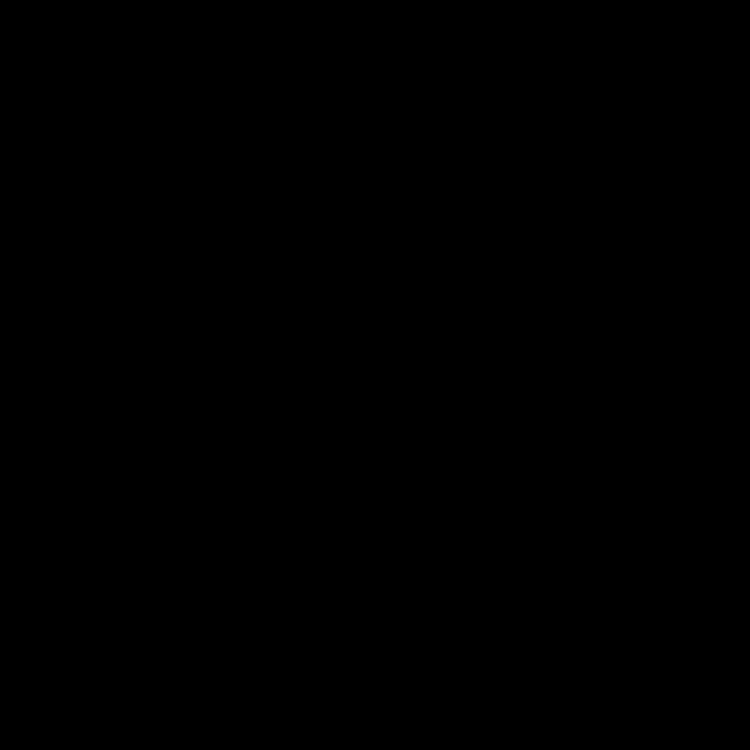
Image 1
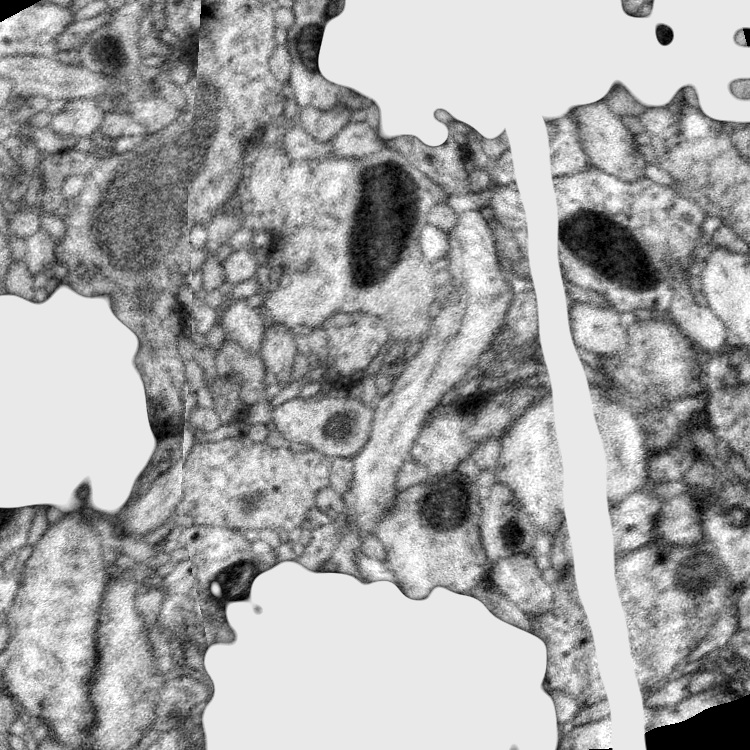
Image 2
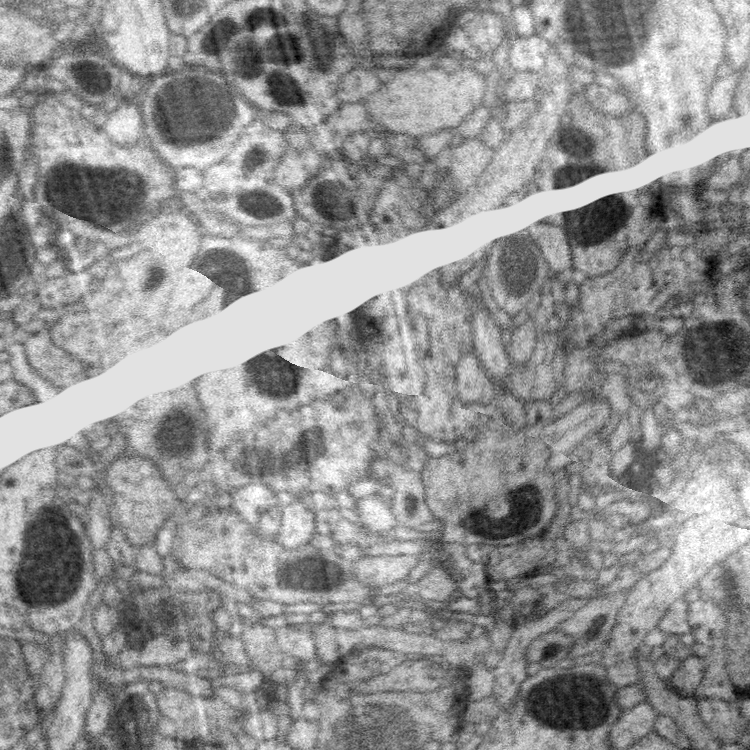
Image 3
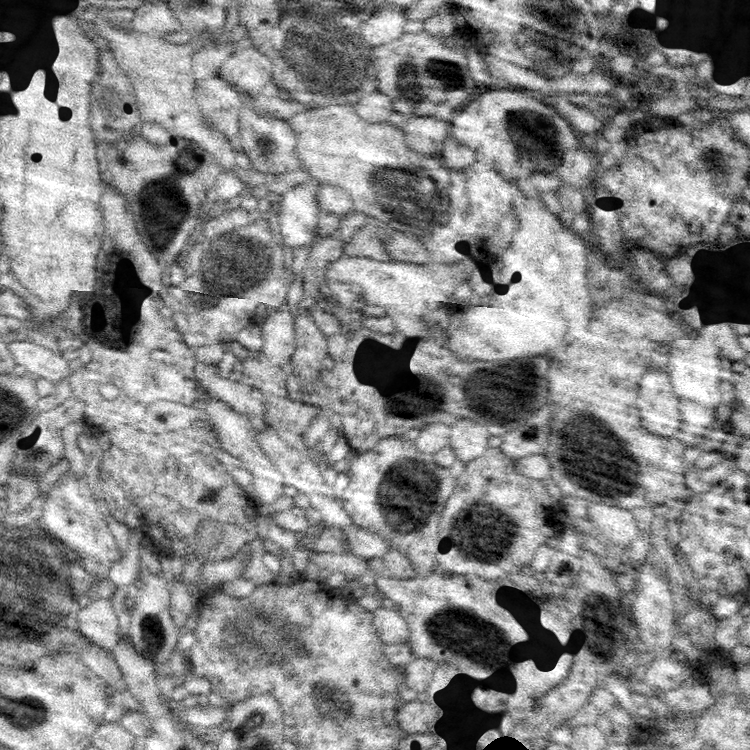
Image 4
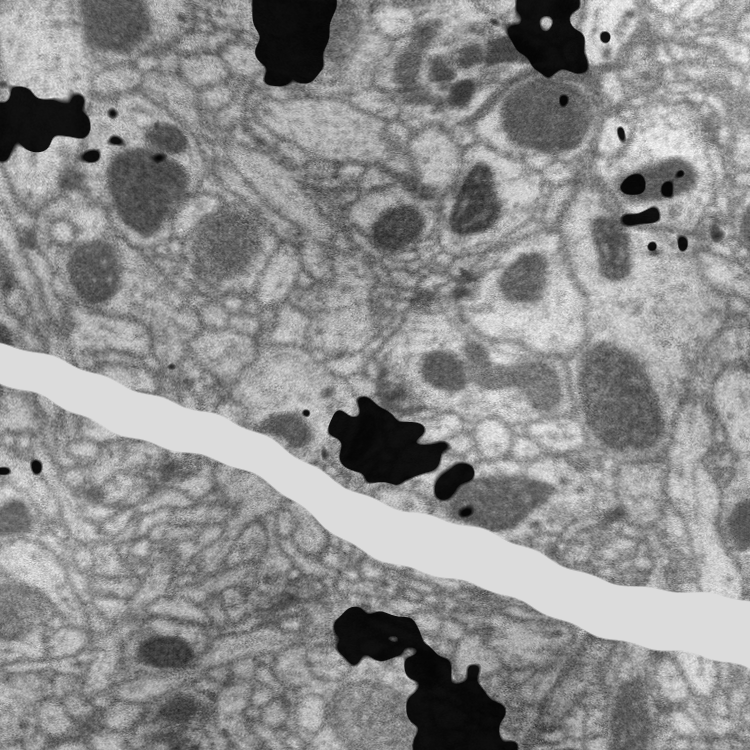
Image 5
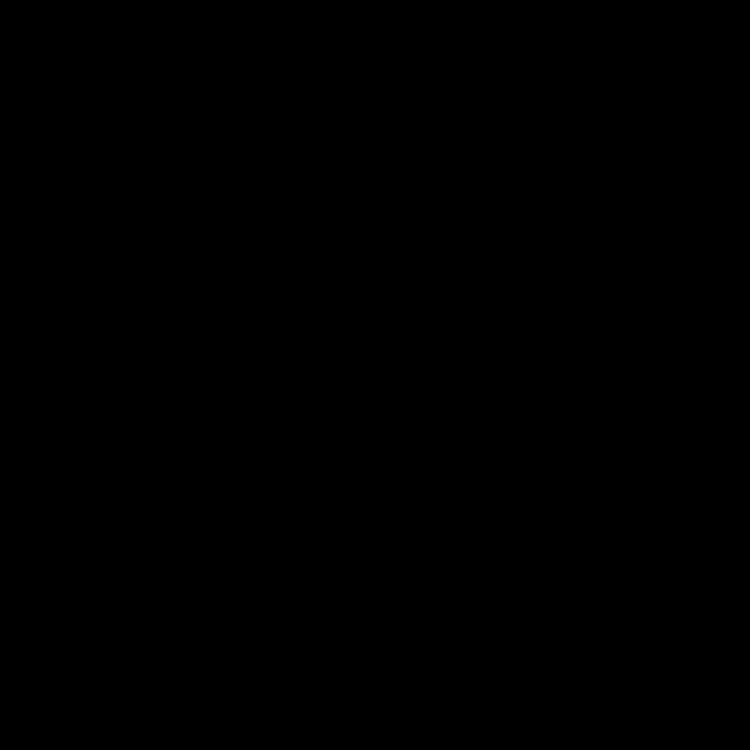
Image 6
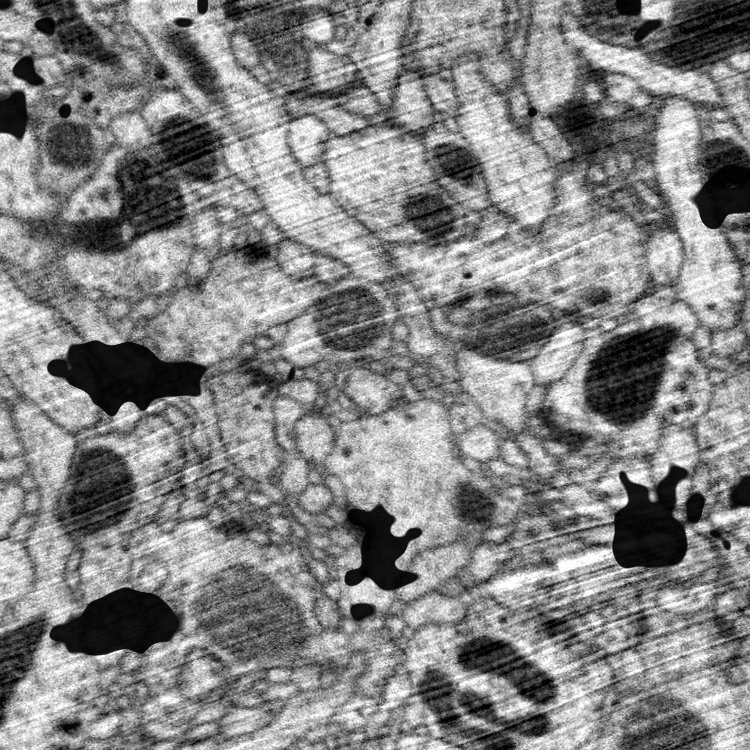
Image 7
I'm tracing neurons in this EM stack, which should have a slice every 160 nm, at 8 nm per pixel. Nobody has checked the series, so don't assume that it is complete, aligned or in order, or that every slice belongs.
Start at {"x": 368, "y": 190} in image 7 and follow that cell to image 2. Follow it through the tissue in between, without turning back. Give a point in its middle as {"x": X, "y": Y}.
{"x": 431, "y": 546}

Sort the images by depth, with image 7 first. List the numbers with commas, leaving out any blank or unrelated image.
7, 2, 4, 5, 3

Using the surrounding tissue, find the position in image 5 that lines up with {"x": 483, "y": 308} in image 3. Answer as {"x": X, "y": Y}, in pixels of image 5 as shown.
{"x": 273, "y": 275}

